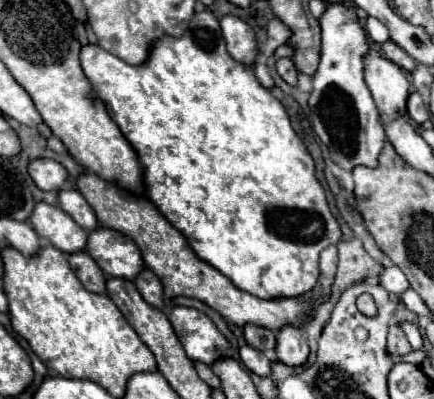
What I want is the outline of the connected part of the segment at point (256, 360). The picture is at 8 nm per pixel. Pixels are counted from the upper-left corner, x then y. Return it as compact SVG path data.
M242 347L240 349L240 357L242 357L242 361L244 361L244 365L252 371L252 373L256 373L256 375L260 375L260 377L268 377L270 375L270 359L262 353L262 351L256 351L254 347Z

